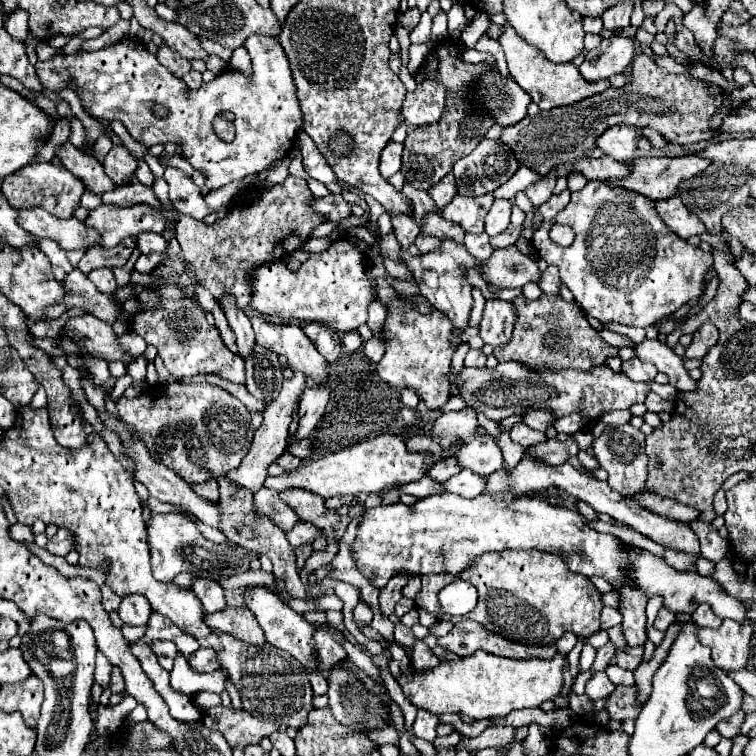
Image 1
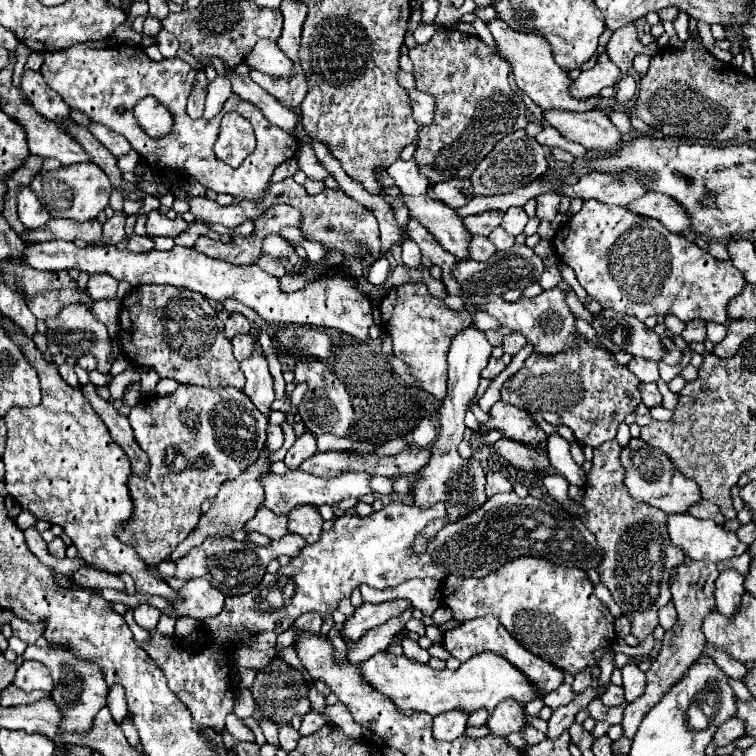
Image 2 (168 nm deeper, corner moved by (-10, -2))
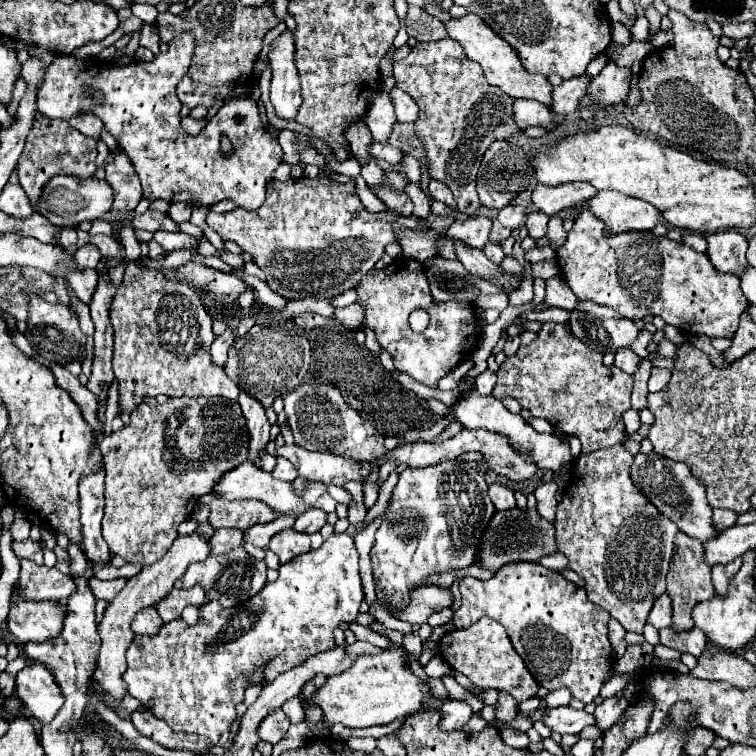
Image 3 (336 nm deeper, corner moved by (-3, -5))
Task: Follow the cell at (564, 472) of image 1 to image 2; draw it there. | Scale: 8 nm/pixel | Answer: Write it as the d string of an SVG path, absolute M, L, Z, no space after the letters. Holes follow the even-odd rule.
M666 514L666 528L672 544L690 560L720 562L748 550L734 532L726 532L722 526L690 514Z

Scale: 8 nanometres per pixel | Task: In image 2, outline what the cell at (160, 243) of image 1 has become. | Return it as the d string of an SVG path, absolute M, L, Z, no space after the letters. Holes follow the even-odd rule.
M132 234L128 242L128 250L132 252L150 252L154 248L154 238L152 236L138 236Z

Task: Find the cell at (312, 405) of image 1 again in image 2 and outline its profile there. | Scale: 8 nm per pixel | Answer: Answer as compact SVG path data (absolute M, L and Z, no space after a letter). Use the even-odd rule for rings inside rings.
M306 430L300 438L296 438L292 448L286 452L284 462L288 464L290 470L296 470L302 464L302 460L306 460L306 458L310 458L314 454L316 454L316 434Z

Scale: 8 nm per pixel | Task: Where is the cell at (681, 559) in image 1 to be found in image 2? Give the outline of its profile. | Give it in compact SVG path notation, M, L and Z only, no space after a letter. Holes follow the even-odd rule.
M744 552L742 556L734 556L734 558L722 560L722 562L718 562L716 566L718 566L720 572L722 572L722 570L728 570L728 568L736 568L742 576L746 576L746 574L748 574L748 568L750 568L750 554Z

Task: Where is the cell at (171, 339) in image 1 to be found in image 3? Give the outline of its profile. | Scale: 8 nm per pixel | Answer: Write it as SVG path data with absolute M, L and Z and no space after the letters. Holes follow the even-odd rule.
M129 261L111 305L111 323L115 329L113 371L119 383L119 413L133 413L145 397L161 393L169 397L217 395L229 401L239 397L239 387L211 363L209 345L215 339L211 317L185 281L165 281L159 271L141 269L139 263Z

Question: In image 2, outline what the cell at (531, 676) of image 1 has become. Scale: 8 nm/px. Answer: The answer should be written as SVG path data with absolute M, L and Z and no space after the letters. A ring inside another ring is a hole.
M490 650L472 656L468 662L462 662L458 670L434 670L428 664L408 660L406 656L378 652L370 660L362 662L360 670L366 682L386 694L390 700L394 700L396 706L406 714L418 710L436 716L440 712L456 708L464 710L464 714L474 714L480 708L486 708L488 714L492 714L494 708L508 698L516 700L520 706L526 706L536 698L544 698L544 694L540 694L540 690L536 690L536 686L532 686L532 682L528 682L528 678L524 678L520 670L516 670L516 666L512 666L506 658L492 654Z

